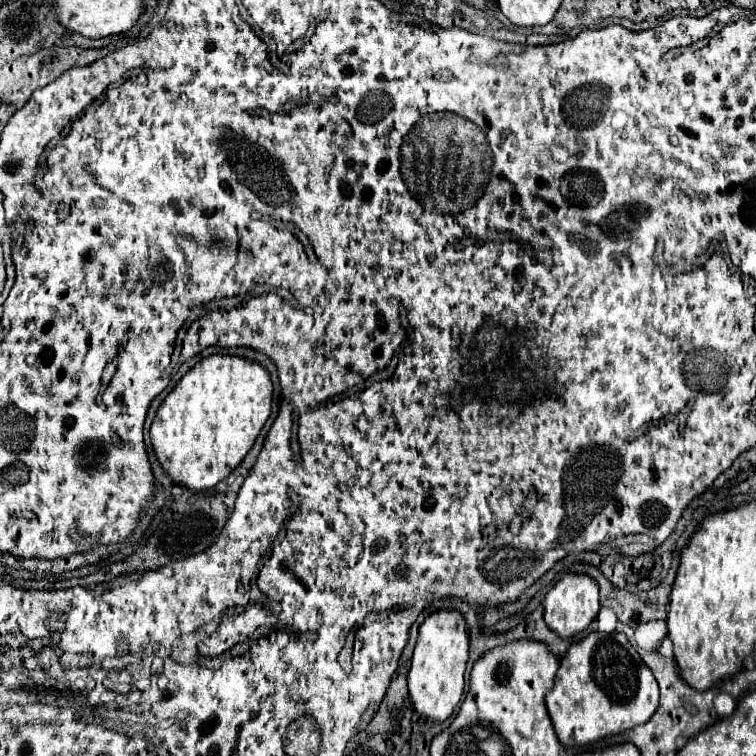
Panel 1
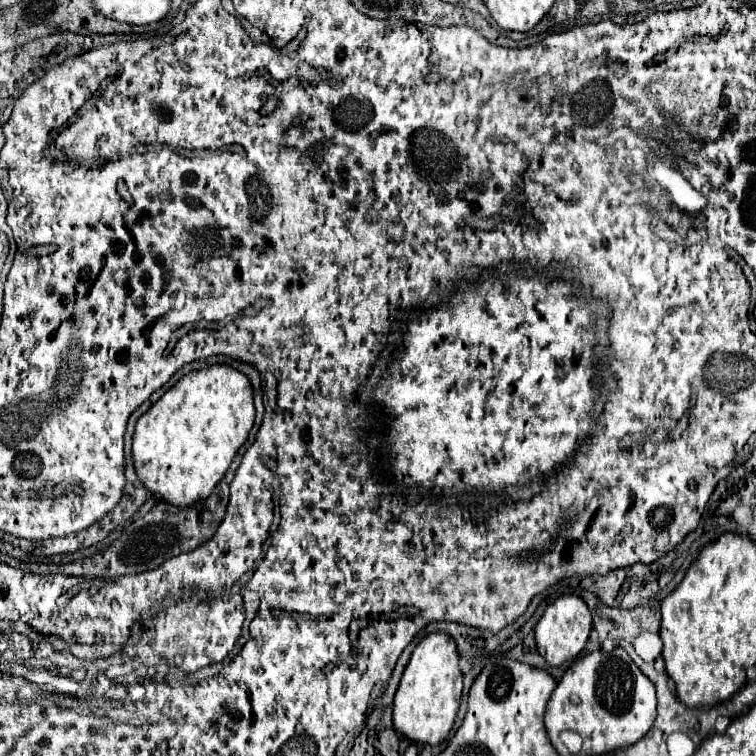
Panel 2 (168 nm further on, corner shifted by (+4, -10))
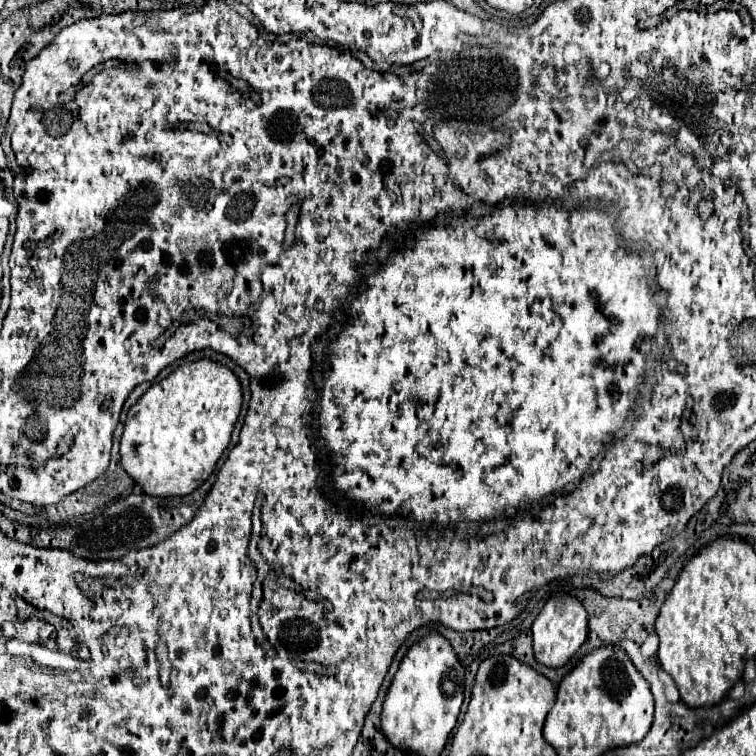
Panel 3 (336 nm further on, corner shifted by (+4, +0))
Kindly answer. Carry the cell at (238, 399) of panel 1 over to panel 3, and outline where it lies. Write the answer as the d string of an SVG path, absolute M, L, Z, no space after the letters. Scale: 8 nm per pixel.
M209 358L185 362L161 382L153 384L139 402L129 410L123 438L121 438L121 464L125 472L149 496L187 496L197 490L215 470L217 460L231 442L231 432L241 414L243 388L239 378L223 364Z

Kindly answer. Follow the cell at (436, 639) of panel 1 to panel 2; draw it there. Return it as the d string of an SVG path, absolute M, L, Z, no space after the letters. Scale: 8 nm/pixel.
M443 632L427 634L415 646L397 688L393 702L395 730L411 742L421 742L429 746L441 744L455 724L455 716L461 704L461 692L463 674L459 670L459 654L453 638Z

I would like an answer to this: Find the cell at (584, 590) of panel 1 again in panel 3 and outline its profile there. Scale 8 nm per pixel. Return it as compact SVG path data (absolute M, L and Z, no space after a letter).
M555 594L553 598L549 598L541 610L541 614L535 618L533 626L533 650L535 650L535 658L551 668L559 668L563 666L579 648L581 644L587 640L587 632L589 632L589 624L587 624L587 612L583 608L583 604L569 594Z

